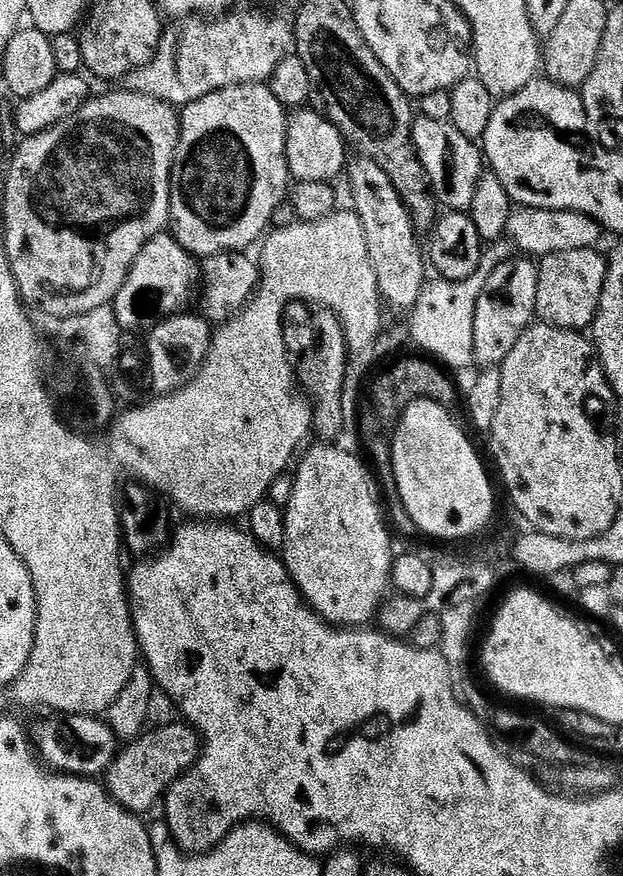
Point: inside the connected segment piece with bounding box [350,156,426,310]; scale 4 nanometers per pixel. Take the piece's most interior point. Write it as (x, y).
(390, 232)

